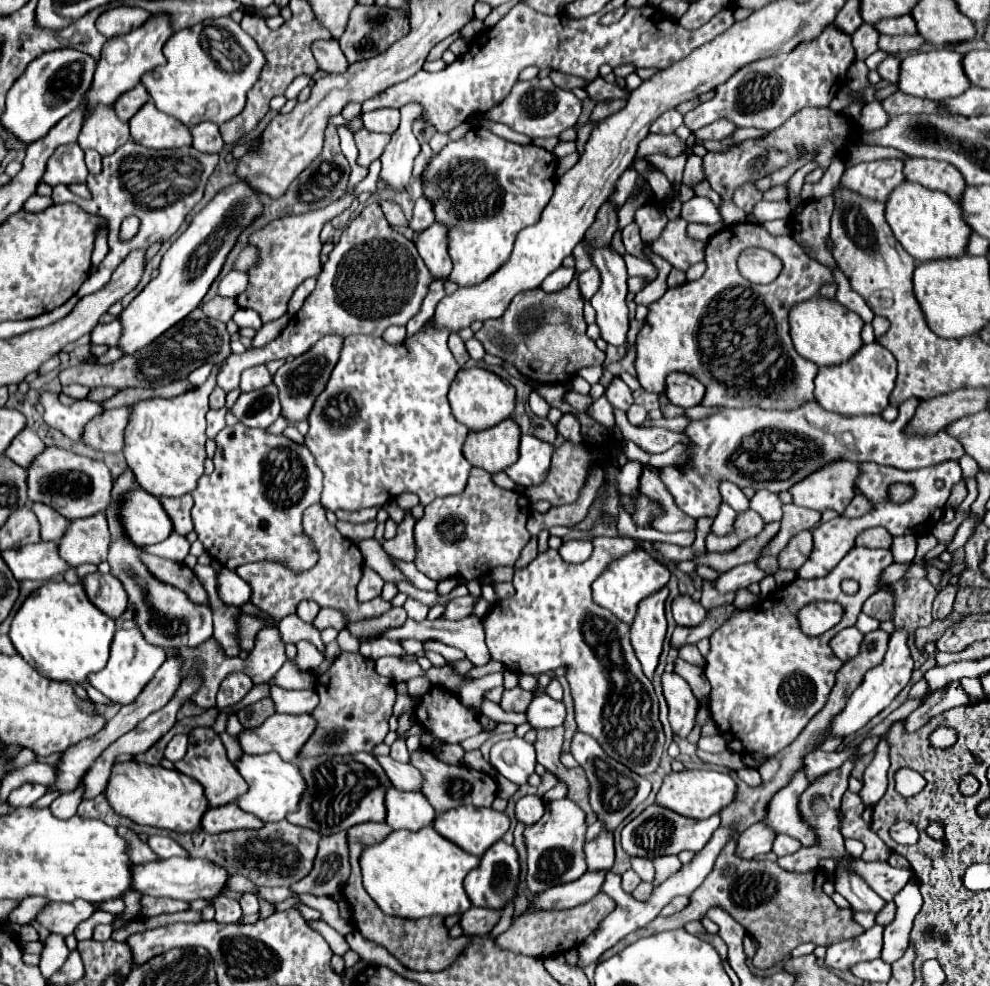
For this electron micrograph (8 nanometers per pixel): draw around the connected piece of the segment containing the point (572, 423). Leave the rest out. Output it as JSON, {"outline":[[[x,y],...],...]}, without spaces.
{"outline":[[[565,413],[565,415],[561,417],[561,421],[557,423],[557,431],[559,431],[565,439],[569,439],[571,443],[583,441],[583,437],[581,437],[581,423],[579,423],[579,417],[577,417],[575,413]]]}

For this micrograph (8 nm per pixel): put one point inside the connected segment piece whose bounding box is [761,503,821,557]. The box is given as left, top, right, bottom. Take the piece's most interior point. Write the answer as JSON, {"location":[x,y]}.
{"location":[795,519]}

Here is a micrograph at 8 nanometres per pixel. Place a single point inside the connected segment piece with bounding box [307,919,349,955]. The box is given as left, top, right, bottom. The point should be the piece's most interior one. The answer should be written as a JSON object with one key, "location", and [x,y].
{"location":[336,942]}

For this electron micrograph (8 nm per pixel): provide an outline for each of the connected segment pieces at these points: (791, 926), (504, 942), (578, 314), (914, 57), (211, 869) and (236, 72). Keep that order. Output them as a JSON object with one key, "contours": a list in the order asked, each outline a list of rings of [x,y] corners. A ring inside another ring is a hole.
{"contours":[[[[737,839],[725,845],[723,853],[719,855],[719,861],[715,861],[713,871],[691,893],[689,905],[683,911],[671,917],[661,917],[661,915],[655,917],[647,927],[629,933],[617,945],[607,949],[599,961],[617,955],[627,945],[635,943],[641,937],[649,937],[659,931],[679,929],[687,921],[703,919],[705,911],[713,905],[721,905],[723,909],[727,909],[731,917],[739,921],[747,929],[747,933],[751,933],[751,937],[755,937],[761,943],[757,955],[753,957],[753,965],[757,969],[769,969],[785,961],[791,955],[791,951],[801,943],[813,941],[815,945],[833,945],[839,941],[853,939],[865,931],[853,919],[851,909],[837,907],[831,901],[831,897],[823,893],[823,883],[827,881],[827,877],[820,867],[807,873],[791,873],[791,871],[779,869],[779,865],[773,861],[743,861],[735,857],[735,841]]],[[[599,891],[591,901],[577,905],[573,909],[529,909],[521,917],[515,917],[511,927],[495,937],[495,943],[501,949],[521,953],[521,955],[531,955],[531,957],[549,957],[553,953],[565,953],[573,947],[577,947],[589,933],[597,929],[597,925],[613,911],[615,901],[607,897],[607,893]]],[[[577,279],[559,291],[547,295],[541,289],[519,293],[503,317],[487,319],[475,333],[487,353],[513,363],[519,373],[539,383],[563,383],[571,379],[577,369],[587,365],[603,365],[605,353],[585,335],[587,323],[583,319],[583,299]]],[[[931,49],[931,51],[915,51],[901,61],[901,77],[897,87],[915,97],[925,97],[933,101],[957,97],[971,87],[967,75],[963,73],[963,55],[951,49]]],[[[151,835],[147,839],[147,845],[153,849],[153,853],[159,859],[143,863],[143,865],[131,865],[131,879],[133,879],[135,891],[143,895],[151,895],[151,897],[169,897],[169,899],[181,899],[181,901],[191,903],[195,899],[213,899],[225,887],[227,871],[223,867],[213,865],[207,859],[187,857],[187,851],[171,837]]],[[[231,17],[201,21],[191,29],[173,33],[163,47],[163,55],[167,57],[167,63],[145,73],[141,83],[157,109],[179,119],[189,129],[203,121],[223,125],[237,117],[245,109],[247,93],[267,63],[255,39]]]]}

